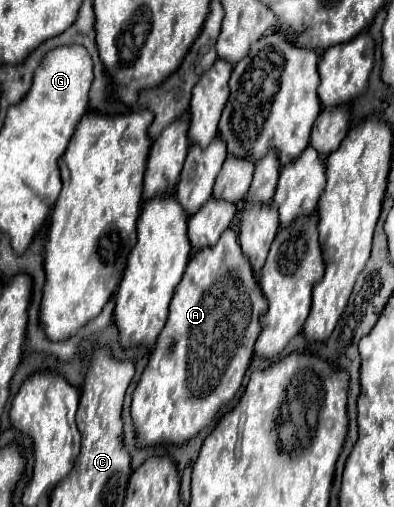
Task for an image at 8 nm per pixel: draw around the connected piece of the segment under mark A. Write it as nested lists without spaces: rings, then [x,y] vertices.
[[[226,229],[218,245],[202,249],[190,259],[184,277],[174,291],[168,321],[158,335],[150,361],[134,389],[132,423],[136,427],[136,441],[140,447],[160,443],[184,445],[214,421],[218,409],[232,401],[242,385],[244,373],[254,355],[254,343],[260,333],[260,315],[264,311],[266,299],[254,279],[250,261],[246,261],[240,249],[238,235],[234,229]]]

